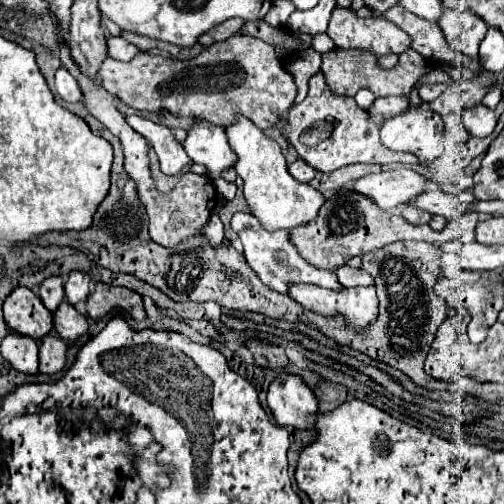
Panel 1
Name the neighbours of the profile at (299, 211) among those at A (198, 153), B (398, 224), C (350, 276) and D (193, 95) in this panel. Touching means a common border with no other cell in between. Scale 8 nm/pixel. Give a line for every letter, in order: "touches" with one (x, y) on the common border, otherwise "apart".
A: touches (231, 147)
B: touches (312, 220)
C: apart
D: touches (248, 119)

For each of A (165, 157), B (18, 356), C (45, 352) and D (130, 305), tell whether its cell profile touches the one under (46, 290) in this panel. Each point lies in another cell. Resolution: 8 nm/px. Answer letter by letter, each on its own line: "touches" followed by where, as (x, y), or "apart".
A: apart
B: apart
C: apart
D: apart

